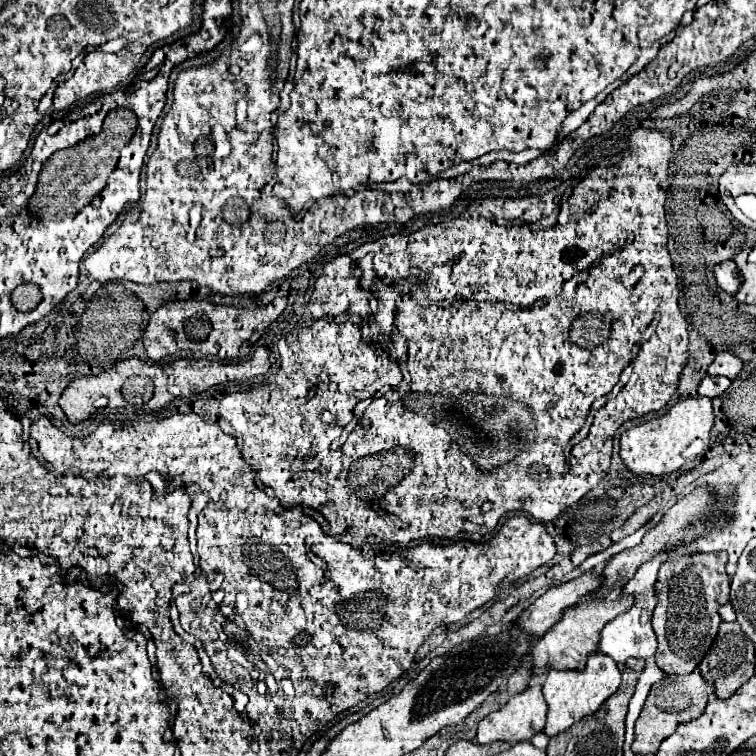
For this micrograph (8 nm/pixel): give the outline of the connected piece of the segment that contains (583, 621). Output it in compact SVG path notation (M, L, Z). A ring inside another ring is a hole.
M618 598L618 600L584 600L572 608L568 608L558 624L552 626L552 630L534 644L532 648L532 660L534 660L534 674L532 678L540 678L548 670L584 670L586 660L590 654L600 650L600 630L604 624L608 624L612 618L624 614L632 606L632 598Z

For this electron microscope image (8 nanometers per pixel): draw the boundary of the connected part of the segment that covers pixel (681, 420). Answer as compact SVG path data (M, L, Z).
M698 396L680 400L662 418L626 430L620 438L620 456L628 466L628 470L632 470L638 476L670 474L706 452L710 444L712 426L714 426L714 408L710 398Z

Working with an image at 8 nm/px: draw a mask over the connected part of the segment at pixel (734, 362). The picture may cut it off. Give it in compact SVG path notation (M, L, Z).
M720 352L714 358L714 362L710 364L708 374L712 374L712 376L728 376L730 380L734 380L734 378L738 378L742 366L744 366L744 362L738 356L734 356L730 352Z

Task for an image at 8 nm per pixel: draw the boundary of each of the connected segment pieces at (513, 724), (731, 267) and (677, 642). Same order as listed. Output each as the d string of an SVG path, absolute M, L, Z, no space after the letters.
M530 686L524 692L512 696L504 708L488 714L478 724L478 744L492 744L496 740L520 742L530 740L544 728L546 700L542 686Z
M728 260L728 262L722 262L714 268L714 274L716 274L716 282L722 290L726 290L728 294L736 294L736 290L740 288L740 270L736 266L734 260Z
M728 554L678 556L664 562L656 582L658 606L652 616L652 628L658 636L656 664L664 674L690 674L698 668L710 650L722 622L718 608L728 602L730 578L726 574Z

